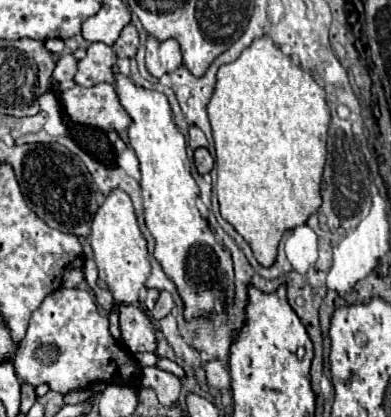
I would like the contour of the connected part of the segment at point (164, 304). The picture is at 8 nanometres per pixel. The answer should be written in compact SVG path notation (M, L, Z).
M163 290L161 296L159 296L159 300L155 302L155 308L151 310L151 316L153 316L155 320L161 320L161 318L165 318L165 316L173 310L173 306L175 306L175 302L173 302L171 294Z

